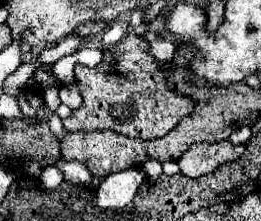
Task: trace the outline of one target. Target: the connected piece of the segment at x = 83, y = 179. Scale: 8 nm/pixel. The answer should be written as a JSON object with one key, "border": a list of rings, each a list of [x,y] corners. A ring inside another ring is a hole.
{"border":[[[65,159],[57,161],[57,167],[61,167],[61,171],[65,173],[65,181],[73,183],[73,185],[85,185],[89,183],[93,177],[91,173],[83,167],[83,163],[69,163]]]}

